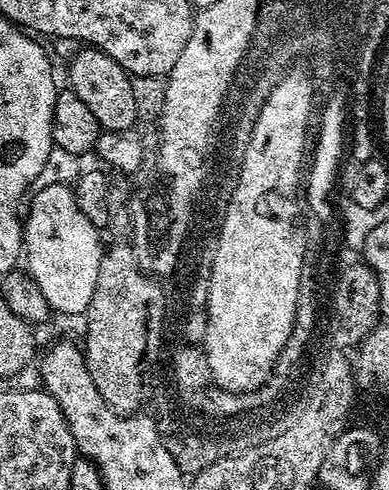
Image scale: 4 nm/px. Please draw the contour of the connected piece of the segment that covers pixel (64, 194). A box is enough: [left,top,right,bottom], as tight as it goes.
[23,185,103,314]

